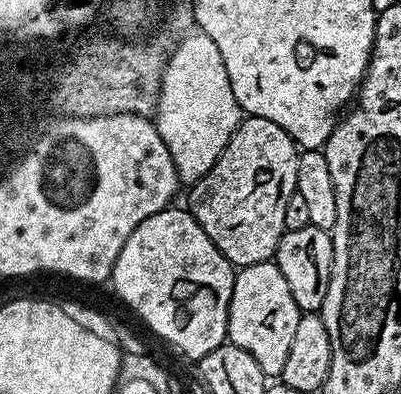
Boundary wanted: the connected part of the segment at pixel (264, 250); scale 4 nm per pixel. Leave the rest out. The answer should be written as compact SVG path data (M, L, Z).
M243 117L239 122L232 140L220 152L218 159L212 164L212 168L202 178L193 183L190 190L190 214L208 232L208 240L216 244L231 266L241 268L269 262L274 257L276 248L280 244L284 228L284 212L288 208L288 200L298 188L298 156L300 147L297 142L291 140L288 132L280 128L280 124L272 124L272 120L263 118Z

